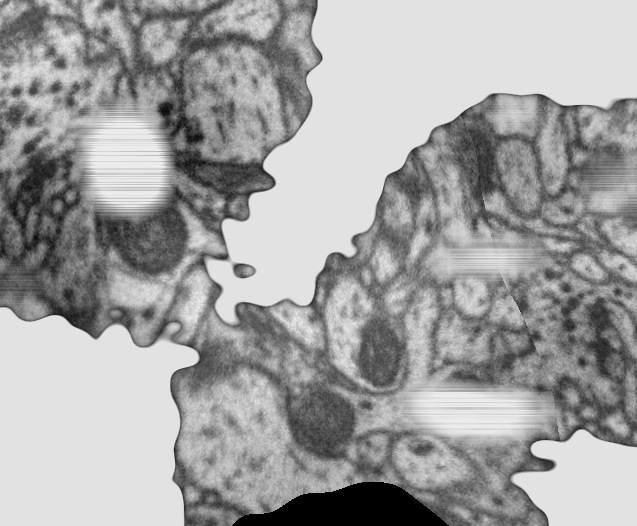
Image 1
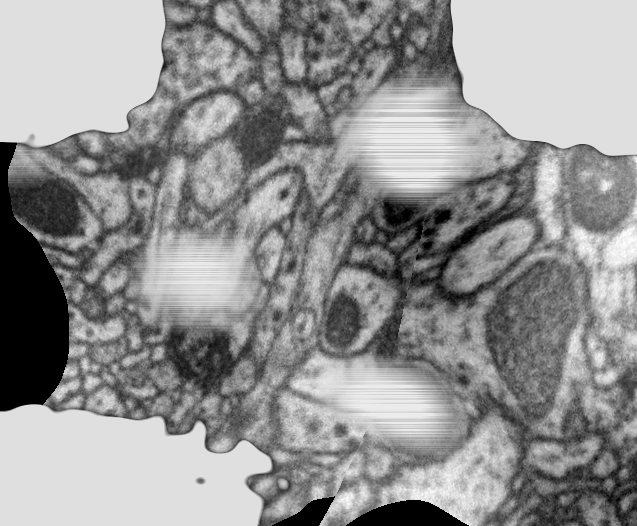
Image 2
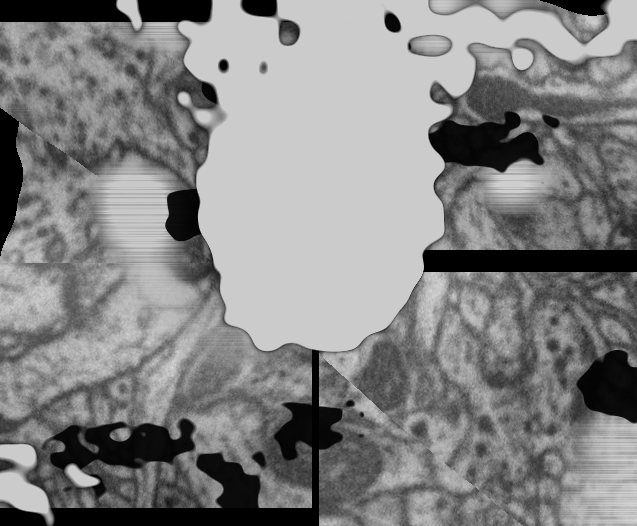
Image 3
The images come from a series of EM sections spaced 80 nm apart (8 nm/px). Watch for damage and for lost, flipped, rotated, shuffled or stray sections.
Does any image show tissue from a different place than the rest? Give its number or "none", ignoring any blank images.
none

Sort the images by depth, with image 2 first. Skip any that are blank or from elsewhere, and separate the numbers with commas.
2, 3, 1

